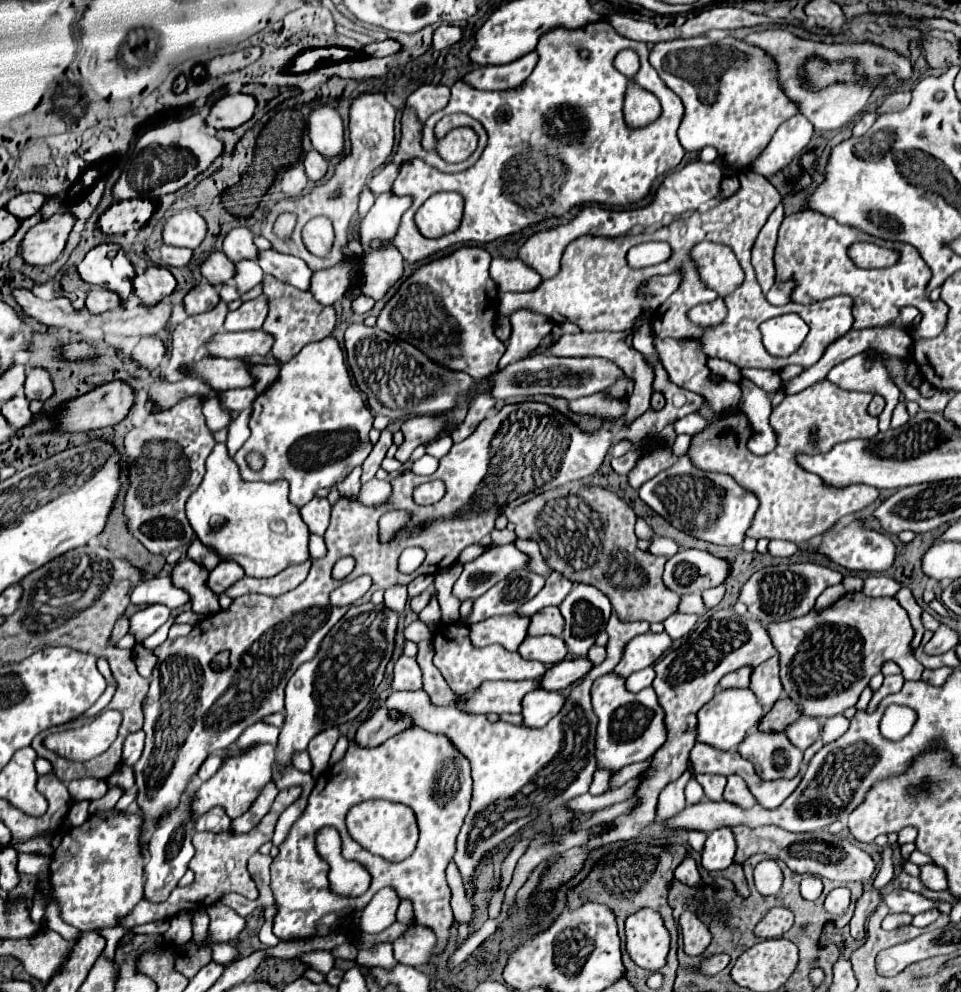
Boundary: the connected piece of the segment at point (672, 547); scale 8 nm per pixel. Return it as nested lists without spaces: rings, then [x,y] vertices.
[[[660,537],[655,538],[655,541],[653,540],[649,551],[655,555],[663,555],[671,558],[679,551],[679,546],[673,539]]]

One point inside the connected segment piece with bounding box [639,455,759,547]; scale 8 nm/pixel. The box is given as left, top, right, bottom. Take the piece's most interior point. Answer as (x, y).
(677, 494)

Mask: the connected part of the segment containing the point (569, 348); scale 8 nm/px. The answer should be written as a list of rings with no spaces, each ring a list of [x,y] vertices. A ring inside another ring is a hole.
[[[641,313],[635,321],[635,327],[633,329],[625,329],[625,331],[619,331],[619,333],[577,333],[577,335],[561,335],[557,339],[551,339],[549,337],[549,345],[547,345],[547,351],[551,355],[557,355],[557,357],[605,357],[605,359],[611,359],[613,363],[617,363],[623,373],[627,377],[633,379],[635,383],[635,391],[633,395],[629,397],[629,409],[625,413],[625,421],[633,421],[635,417],[643,415],[647,409],[649,409],[649,399],[653,395],[653,381],[655,381],[655,369],[651,367],[651,363],[647,363],[647,359],[633,349],[633,331],[643,325],[647,319],[645,319],[645,313]]]

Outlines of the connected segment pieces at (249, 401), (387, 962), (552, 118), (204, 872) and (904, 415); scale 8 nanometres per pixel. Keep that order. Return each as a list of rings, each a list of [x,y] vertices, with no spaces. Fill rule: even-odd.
[[[253,388],[252,392],[243,392],[243,389],[230,389],[219,393],[219,395],[226,407],[238,411],[251,408],[258,396]]]
[[[381,943],[370,949],[358,950],[356,964],[360,966],[379,966],[390,969],[397,964],[393,955],[392,943]]]
[[[595,21],[587,27],[579,29],[565,29],[565,27],[553,27],[551,31],[543,33],[537,43],[537,55],[539,63],[533,69],[533,73],[527,77],[527,81],[509,91],[481,91],[459,79],[451,87],[451,101],[445,109],[431,115],[425,125],[435,125],[443,115],[449,113],[467,113],[473,119],[481,121],[489,143],[479,157],[479,161],[461,173],[439,173],[431,165],[423,165],[423,161],[409,161],[401,165],[401,171],[393,183],[395,195],[413,195],[415,203],[411,209],[403,215],[401,227],[393,239],[395,247],[401,251],[401,255],[415,263],[419,259],[429,257],[435,251],[441,251],[455,243],[487,243],[511,233],[521,231],[523,227],[537,223],[545,219],[545,213],[549,215],[561,215],[569,211],[573,205],[579,203],[601,203],[601,205],[629,205],[641,201],[653,181],[667,173],[669,169],[677,167],[685,155],[679,139],[677,139],[677,127],[683,117],[683,105],[679,103],[679,97],[659,79],[655,69],[649,65],[649,47],[643,41],[633,41],[623,35],[619,35],[609,21]],[[587,49],[591,53],[589,59],[581,59],[579,53]],[[623,49],[633,49],[641,59],[641,69],[633,77],[633,83],[639,87],[655,93],[655,97],[661,103],[661,115],[655,123],[649,123],[645,127],[629,127],[625,123],[623,115],[623,101],[625,101],[625,89],[629,87],[631,79],[625,77],[615,65],[615,57]],[[441,191],[455,191],[465,201],[465,215],[457,231],[443,235],[439,239],[427,239],[417,231],[417,225],[413,223],[413,215],[417,209],[435,193]]]
[[[289,787],[279,791],[279,795],[275,797],[269,813],[247,833],[235,833],[235,831],[223,831],[223,833],[195,833],[193,835],[193,847],[195,847],[195,857],[189,863],[189,869],[195,871],[195,881],[189,887],[177,887],[171,891],[171,895],[167,897],[167,901],[163,903],[153,903],[149,899],[141,899],[135,909],[125,915],[119,925],[125,929],[131,929],[135,925],[143,925],[143,923],[151,923],[151,921],[163,921],[163,919],[171,919],[173,915],[181,913],[181,911],[199,911],[203,907],[211,907],[213,903],[217,903],[225,893],[239,893],[251,901],[257,899],[257,887],[251,879],[251,875],[247,873],[247,859],[259,851],[259,847],[267,841],[271,841],[273,837],[273,829],[275,823],[279,819],[279,815],[293,803],[297,801],[301,795],[301,787]]]
[[[901,401],[901,403],[895,407],[895,411],[893,411],[891,427],[893,427],[893,429],[897,429],[897,427],[905,425],[907,421],[909,421],[909,413],[907,413],[907,409],[905,409],[905,401]]]

